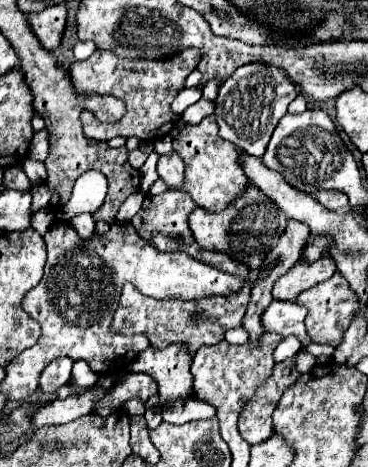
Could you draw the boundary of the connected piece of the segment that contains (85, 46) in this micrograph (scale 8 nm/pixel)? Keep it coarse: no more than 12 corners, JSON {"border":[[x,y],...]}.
{"border":[[78,41],[74,57],[78,61],[88,59],[96,45],[92,41]]}

